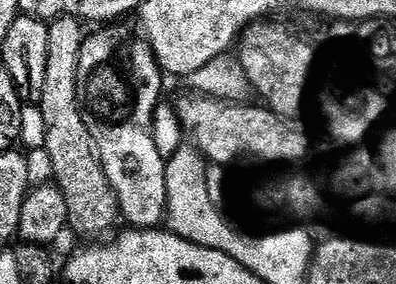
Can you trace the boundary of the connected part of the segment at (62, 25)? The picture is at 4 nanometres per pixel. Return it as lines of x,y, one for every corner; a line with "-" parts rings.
61,17
48,23
46,85
42,85
42,97
38,106
42,121
46,121
46,141
43,148
49,153
55,186
66,200
69,230
86,238
86,241
96,241
110,233
108,231
116,221
119,222
120,214
119,203
112,194
99,163
96,144
80,116
76,81
78,57
86,38
86,31
83,29
85,30
79,19

